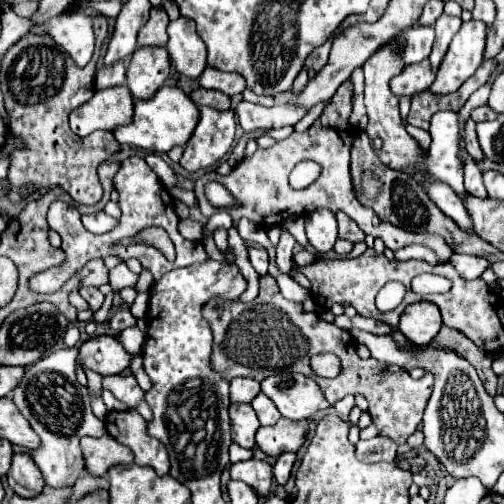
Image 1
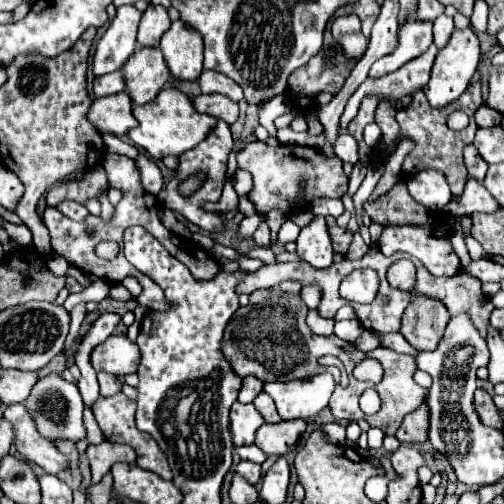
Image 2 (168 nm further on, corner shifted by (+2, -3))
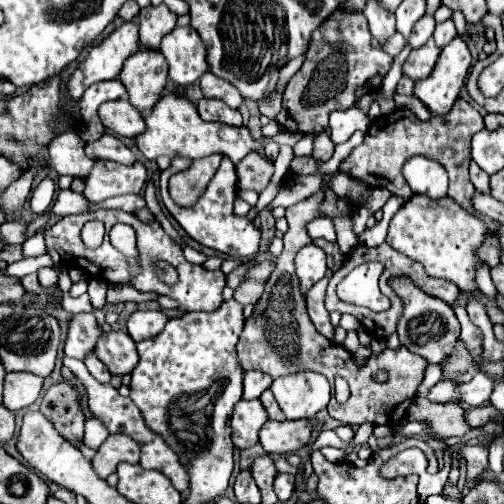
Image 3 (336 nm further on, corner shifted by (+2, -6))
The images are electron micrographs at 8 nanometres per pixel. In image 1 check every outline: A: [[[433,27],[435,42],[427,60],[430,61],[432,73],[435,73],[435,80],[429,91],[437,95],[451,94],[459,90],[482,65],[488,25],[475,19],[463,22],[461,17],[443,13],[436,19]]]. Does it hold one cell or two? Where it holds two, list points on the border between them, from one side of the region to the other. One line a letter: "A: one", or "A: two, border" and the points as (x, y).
A: two, border (463, 22), (449, 42), (436, 73)

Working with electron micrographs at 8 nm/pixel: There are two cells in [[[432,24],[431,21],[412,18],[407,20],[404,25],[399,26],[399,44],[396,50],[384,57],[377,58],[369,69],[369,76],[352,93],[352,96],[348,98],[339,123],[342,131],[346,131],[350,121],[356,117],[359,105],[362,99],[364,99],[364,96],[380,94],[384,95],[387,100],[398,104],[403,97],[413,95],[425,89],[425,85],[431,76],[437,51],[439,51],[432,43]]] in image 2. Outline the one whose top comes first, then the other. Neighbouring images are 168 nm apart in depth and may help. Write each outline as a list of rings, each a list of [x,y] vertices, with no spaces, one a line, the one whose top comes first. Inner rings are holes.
[[[412,18],[399,26],[399,44],[396,50],[374,61],[369,69],[370,78],[379,80],[379,77],[400,69],[411,59],[422,55],[433,44],[432,24],[431,21]]]
[[[434,44],[430,45],[422,55],[411,59],[400,69],[387,73],[379,80],[372,80],[368,76],[358,89],[352,93],[345,105],[344,112],[340,118],[340,127],[342,131],[346,131],[348,125],[358,113],[359,105],[364,96],[371,94],[384,95],[387,100],[398,104],[399,101],[407,95],[413,95],[425,89],[426,83],[431,76],[432,66],[437,54]]]

